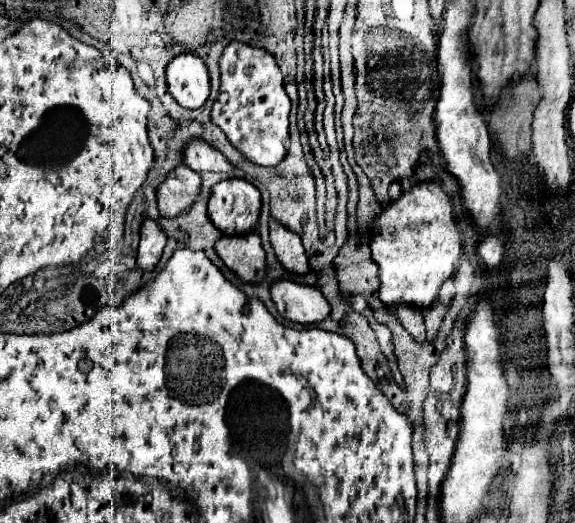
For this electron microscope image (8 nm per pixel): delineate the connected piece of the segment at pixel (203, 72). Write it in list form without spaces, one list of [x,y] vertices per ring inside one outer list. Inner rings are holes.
[[[182,53],[166,67],[168,89],[184,109],[198,109],[210,95],[210,77],[204,61],[192,53]]]

